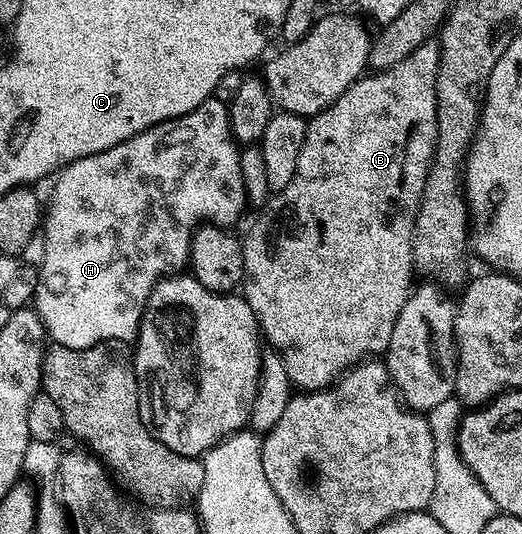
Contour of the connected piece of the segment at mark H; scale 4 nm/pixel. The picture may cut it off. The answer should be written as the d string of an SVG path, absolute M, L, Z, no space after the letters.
M212 96L202 102L193 112L171 118L167 122L157 124L105 152L97 152L93 156L78 158L75 162L68 162L58 171L54 179L55 187L51 190L51 203L46 203L45 213L41 221L41 237L44 240L44 258L37 269L39 283L35 289L33 309L43 321L48 339L56 346L68 346L74 350L84 350L90 346L97 346L109 340L121 340L128 344L134 343L139 336L139 322L147 307L149 296L153 288L162 278L169 278L180 273L188 265L191 256L191 237L204 224L234 227L234 222L243 214L243 206L248 205L245 184L241 180L241 164L239 163L240 147L235 137L231 135L231 120L228 103L220 102Z

